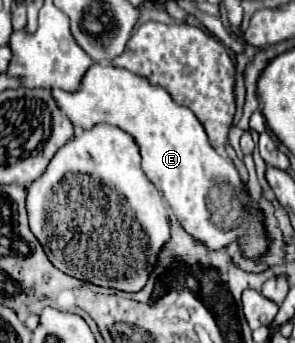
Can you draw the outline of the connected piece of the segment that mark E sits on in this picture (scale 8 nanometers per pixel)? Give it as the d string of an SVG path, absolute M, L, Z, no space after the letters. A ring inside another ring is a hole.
M96 63L94 67L90 67L90 71L86 71L86 79L82 79L80 91L66 93L52 89L52 95L60 111L76 127L92 129L98 123L108 123L132 135L142 151L142 169L170 205L172 219L180 223L182 229L206 249L216 251L236 241L242 255L252 261L268 253L270 237L264 227L264 213L254 205L252 197L244 189L236 167L212 149L208 135L196 115L188 107L174 103L166 89L152 85L146 77L140 77L126 69ZM238 188L242 188L241 193ZM216 205L220 205L218 211ZM228 205L234 217L234 231L230 231L230 217L226 217ZM218 227L224 231L218 231Z

